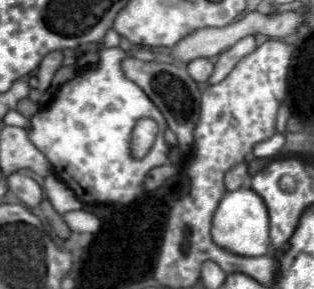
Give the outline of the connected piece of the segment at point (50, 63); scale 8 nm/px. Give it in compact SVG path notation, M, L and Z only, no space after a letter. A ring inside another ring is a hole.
M51 52L43 58L43 62L39 64L39 70L37 70L37 78L39 78L39 88L37 90L39 92L45 92L51 86L51 78L61 68L61 60L63 60L61 52Z

